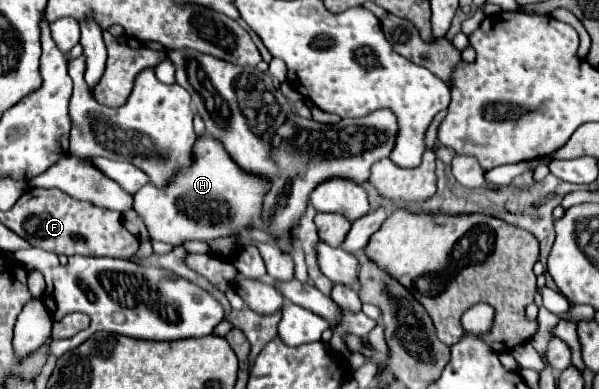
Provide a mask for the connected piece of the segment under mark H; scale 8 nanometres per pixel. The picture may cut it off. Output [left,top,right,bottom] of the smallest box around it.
[135,134,271,246]

